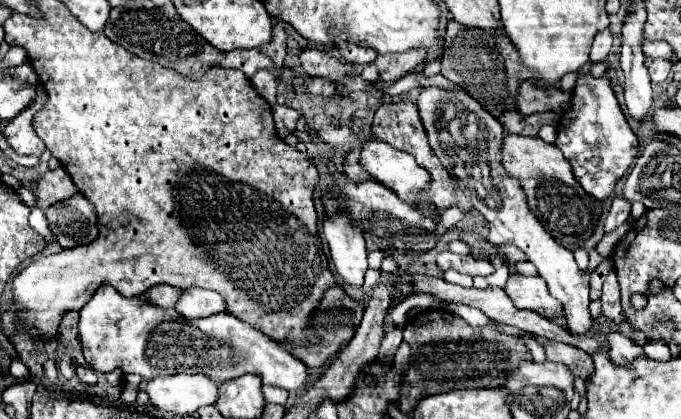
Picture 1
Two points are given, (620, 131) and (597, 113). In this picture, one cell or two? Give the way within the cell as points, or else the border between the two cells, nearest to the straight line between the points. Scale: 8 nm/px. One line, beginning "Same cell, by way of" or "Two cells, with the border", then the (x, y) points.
Same cell, by way of (608, 123)

